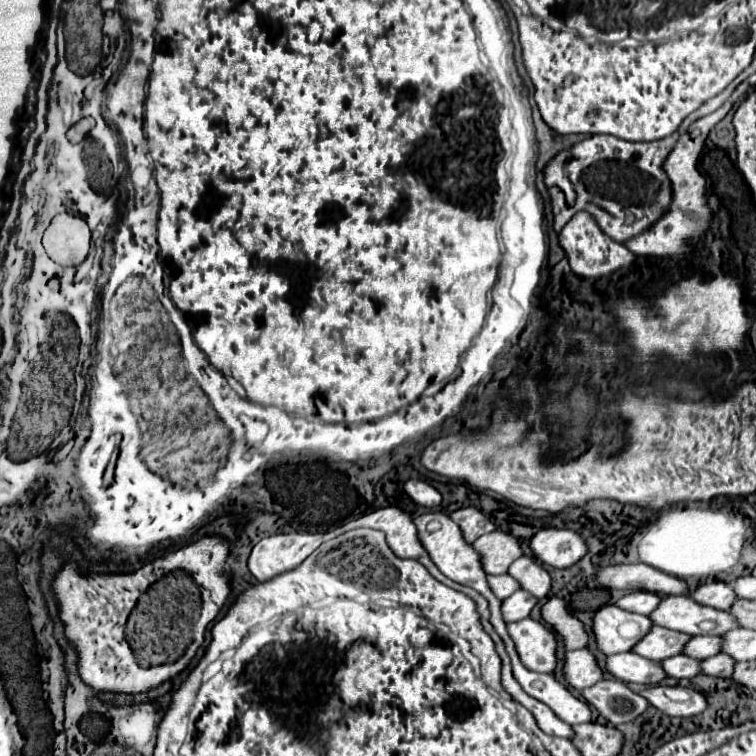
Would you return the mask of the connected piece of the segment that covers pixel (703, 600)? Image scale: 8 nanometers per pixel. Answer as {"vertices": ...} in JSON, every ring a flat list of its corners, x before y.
{"vertices":[[711,582,697,586,689,598,693,598,697,604,711,606,717,610,729,610,729,606,735,602,735,592,725,582]]}

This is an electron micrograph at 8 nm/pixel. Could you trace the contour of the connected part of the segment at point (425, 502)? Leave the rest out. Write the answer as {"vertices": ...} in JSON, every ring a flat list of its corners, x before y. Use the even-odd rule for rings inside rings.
{"vertices":[[411,478,405,482,405,492,409,494,409,498,419,504,419,506,425,506,425,508,435,508,441,504,441,494,431,486,427,484,425,480,419,480,419,478]]}

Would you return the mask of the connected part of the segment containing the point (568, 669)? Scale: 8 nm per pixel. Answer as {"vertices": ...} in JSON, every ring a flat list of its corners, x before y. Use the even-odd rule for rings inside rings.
{"vertices":[[587,648,565,652,563,678,571,688,583,690,583,688,599,682,601,676,603,676,603,670,599,668,595,656]]}

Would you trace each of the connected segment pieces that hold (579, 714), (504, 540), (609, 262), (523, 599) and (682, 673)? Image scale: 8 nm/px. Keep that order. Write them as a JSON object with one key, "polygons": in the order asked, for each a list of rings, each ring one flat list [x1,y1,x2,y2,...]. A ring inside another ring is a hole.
{"polygons":[[[501,638,501,640,505,642,505,650,511,658,513,676,529,696,547,704,555,712,555,716,567,724,581,724,591,720,591,710,587,702,583,702,573,694,567,694,567,690,563,690,563,686,559,686,559,682,551,674,531,674,531,670,527,670,519,662,511,638]],[[501,530,481,536,473,542,475,550,479,550,485,574,505,574,509,564,521,556,519,542]],[[583,212,583,214,575,214,559,232,559,246,565,250,565,256,569,260,571,270,577,276,585,276,585,278,599,278,599,276,609,276,619,268,625,268,629,264,635,262,635,254,631,254,621,242,615,242,611,238,607,238,599,226,595,226,595,220]],[[517,590,513,592,509,598,505,598,501,602,501,616,505,622,517,622,517,620,523,620,529,616,531,608,535,606,535,598,531,598,527,592,523,590]],[[683,654,661,660,659,666,665,670,665,674,669,678,677,678,677,680,679,678,693,678,693,676,699,674,699,662,691,660,691,658,685,658]]]}

